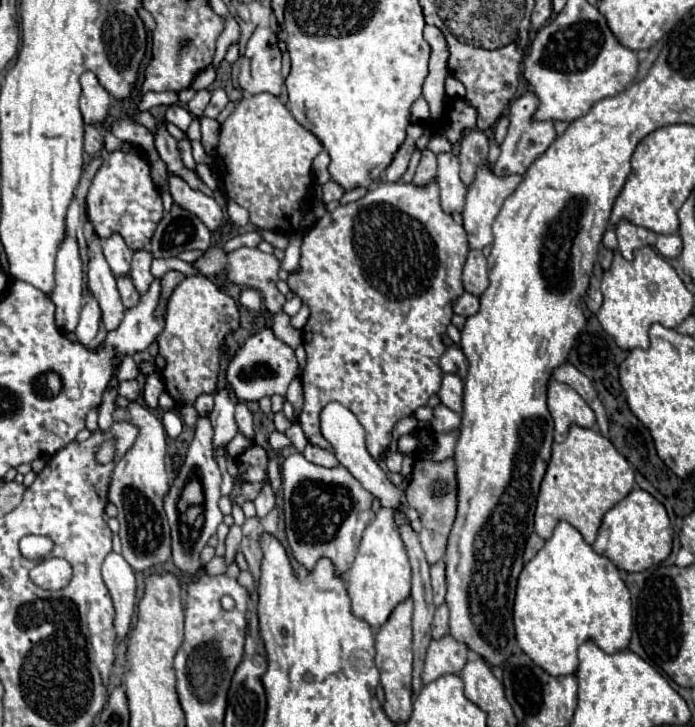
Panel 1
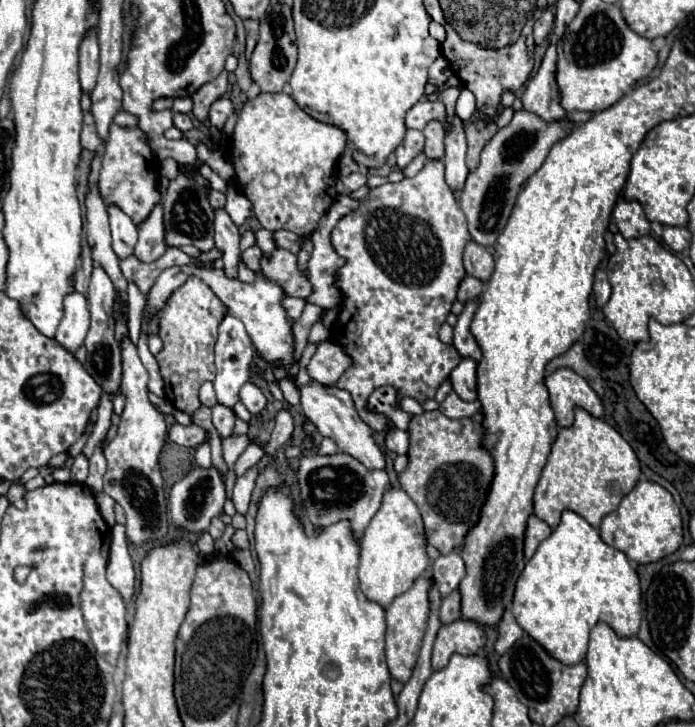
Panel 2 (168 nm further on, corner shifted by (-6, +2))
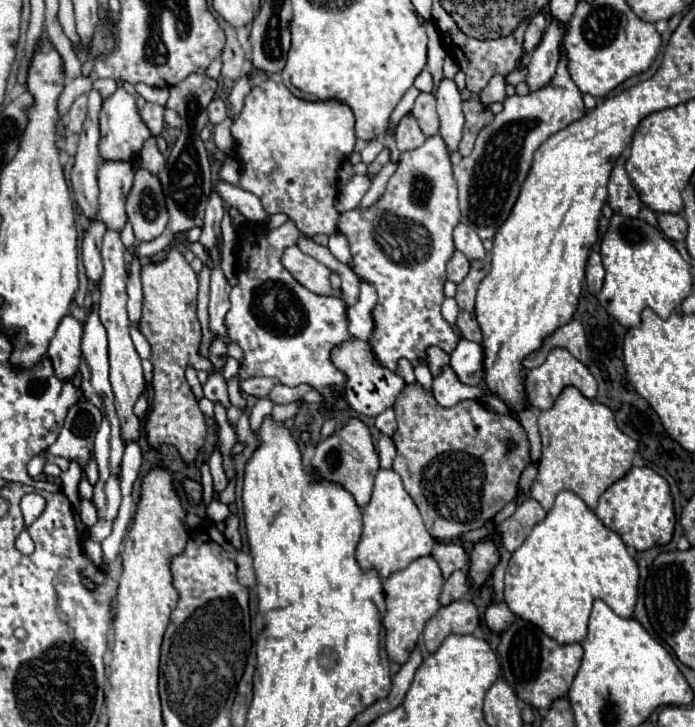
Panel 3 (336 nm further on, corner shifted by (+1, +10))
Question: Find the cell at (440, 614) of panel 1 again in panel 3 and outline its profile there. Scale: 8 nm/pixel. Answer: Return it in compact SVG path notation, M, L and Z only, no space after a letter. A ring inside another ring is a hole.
M457 570L453 572L445 584L443 584L443 590L441 590L441 596L439 596L439 602L441 606L447 606L455 600L461 600L463 596L469 594L469 582L467 582L467 574L463 570Z

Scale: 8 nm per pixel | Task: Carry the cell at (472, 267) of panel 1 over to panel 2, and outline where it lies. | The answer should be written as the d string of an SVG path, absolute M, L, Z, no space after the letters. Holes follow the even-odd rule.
M470 240L464 248L464 268L466 268L466 274L486 282L494 272L494 258L486 250L486 246L480 246Z

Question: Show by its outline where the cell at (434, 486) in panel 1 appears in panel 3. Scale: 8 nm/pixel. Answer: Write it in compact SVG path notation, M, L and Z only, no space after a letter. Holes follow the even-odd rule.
M413 384L413 386L405 386L405 390L397 396L395 404L393 404L393 410L397 414L397 432L393 434L393 442L397 446L397 456L395 456L395 462L393 462L393 470L401 476L403 484L405 484L405 490L407 494L413 498L413 502L417 504L421 516L423 516L423 522L425 522L425 528L427 532L437 538L437 540L443 540L443 542L449 542L449 540L455 540L459 538L459 534L463 532L469 532L469 530L477 530L481 526L485 526L507 502L511 502L515 496L517 496L517 484L519 484L519 478L521 478L521 472L529 466L529 442L527 442L527 434L523 430L521 424L517 424L517 420L509 414L493 414L489 412L485 406L481 406L477 400L465 400L461 404L455 404L453 408L441 408L435 400L433 400L433 394L425 392L419 384ZM507 442L515 442L517 446L513 450L507 450Z

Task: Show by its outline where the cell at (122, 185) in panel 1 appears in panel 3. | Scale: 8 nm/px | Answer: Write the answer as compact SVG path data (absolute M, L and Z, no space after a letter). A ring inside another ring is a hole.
M119 86L113 96L109 96L109 98L103 100L103 108L101 108L101 114L99 114L99 122L101 122L99 154L101 154L103 160L131 162L133 158L139 156L145 140L151 138L149 128L145 126L145 122L141 120L139 112L137 112L135 98L123 86Z

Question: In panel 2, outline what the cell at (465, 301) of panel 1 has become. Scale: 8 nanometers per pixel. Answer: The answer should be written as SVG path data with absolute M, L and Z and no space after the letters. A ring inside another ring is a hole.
M464 276L464 280L460 282L460 288L458 288L458 300L462 304L466 304L468 300L474 300L482 294L482 282L476 280L474 276Z

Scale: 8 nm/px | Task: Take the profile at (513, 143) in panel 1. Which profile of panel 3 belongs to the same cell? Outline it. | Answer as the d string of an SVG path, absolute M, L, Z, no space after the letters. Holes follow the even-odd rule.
M553 18L527 64L527 80L525 82L529 86L529 92L541 90L543 86L547 86L553 80L555 68L561 60L563 36L565 36L563 22Z

